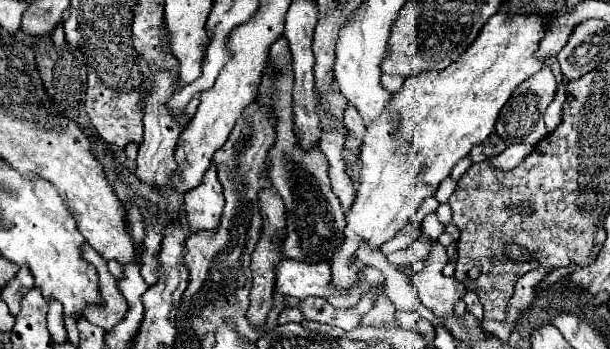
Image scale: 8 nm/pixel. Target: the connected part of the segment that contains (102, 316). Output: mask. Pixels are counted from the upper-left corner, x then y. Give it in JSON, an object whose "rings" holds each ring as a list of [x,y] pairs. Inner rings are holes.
{"rings":[[[91,245],[83,247],[83,257],[85,257],[85,261],[91,261],[95,265],[95,269],[99,273],[99,281],[101,281],[101,285],[99,285],[101,297],[105,299],[105,307],[89,307],[89,309],[85,309],[85,317],[93,325],[99,325],[109,333],[119,321],[123,321],[123,317],[127,313],[127,301],[119,293],[117,281],[107,269],[107,261]]]}

